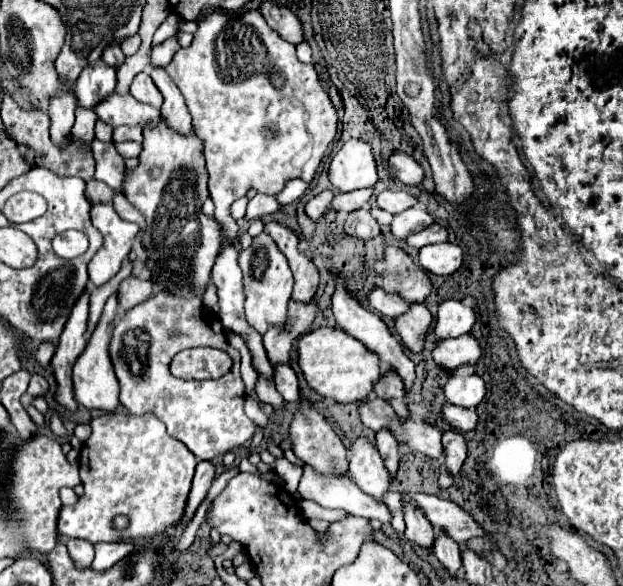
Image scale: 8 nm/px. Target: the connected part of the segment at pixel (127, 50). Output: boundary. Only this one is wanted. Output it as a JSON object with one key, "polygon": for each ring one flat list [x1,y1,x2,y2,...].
{"polygon":[[135,34,132,37,126,38,120,45,124,55,126,57,134,55,140,48,141,38,139,34]]}

